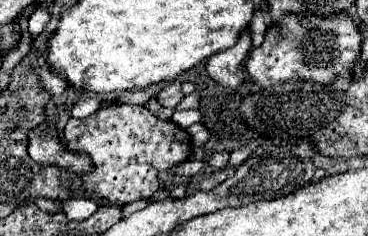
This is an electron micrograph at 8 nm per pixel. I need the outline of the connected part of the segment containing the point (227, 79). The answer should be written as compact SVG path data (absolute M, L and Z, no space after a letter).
M248 29L240 33L236 45L232 45L230 49L224 49L220 53L214 53L208 63L206 63L206 71L208 75L220 83L222 87L238 87L244 81L244 59L250 53L252 47L252 39L248 35Z

